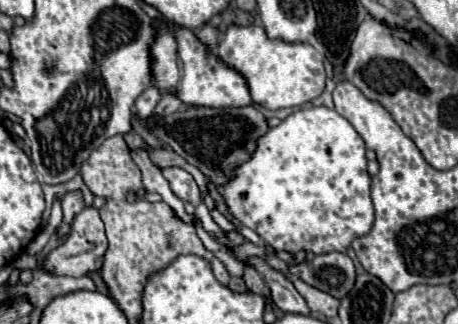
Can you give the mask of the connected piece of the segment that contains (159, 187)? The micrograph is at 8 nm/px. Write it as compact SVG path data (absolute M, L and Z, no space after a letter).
M131 150L131 158L133 158L133 162L137 164L137 168L141 170L143 188L145 188L147 192L157 192L157 194L161 196L161 200L163 200L165 204L169 204L181 220L185 220L185 222L191 224L191 222L195 220L195 216L193 216L193 214L189 216L189 214L183 210L183 202L181 202L179 198L173 198L173 192L169 190L169 182L165 182L161 170L149 160L147 152L145 152L145 150Z

